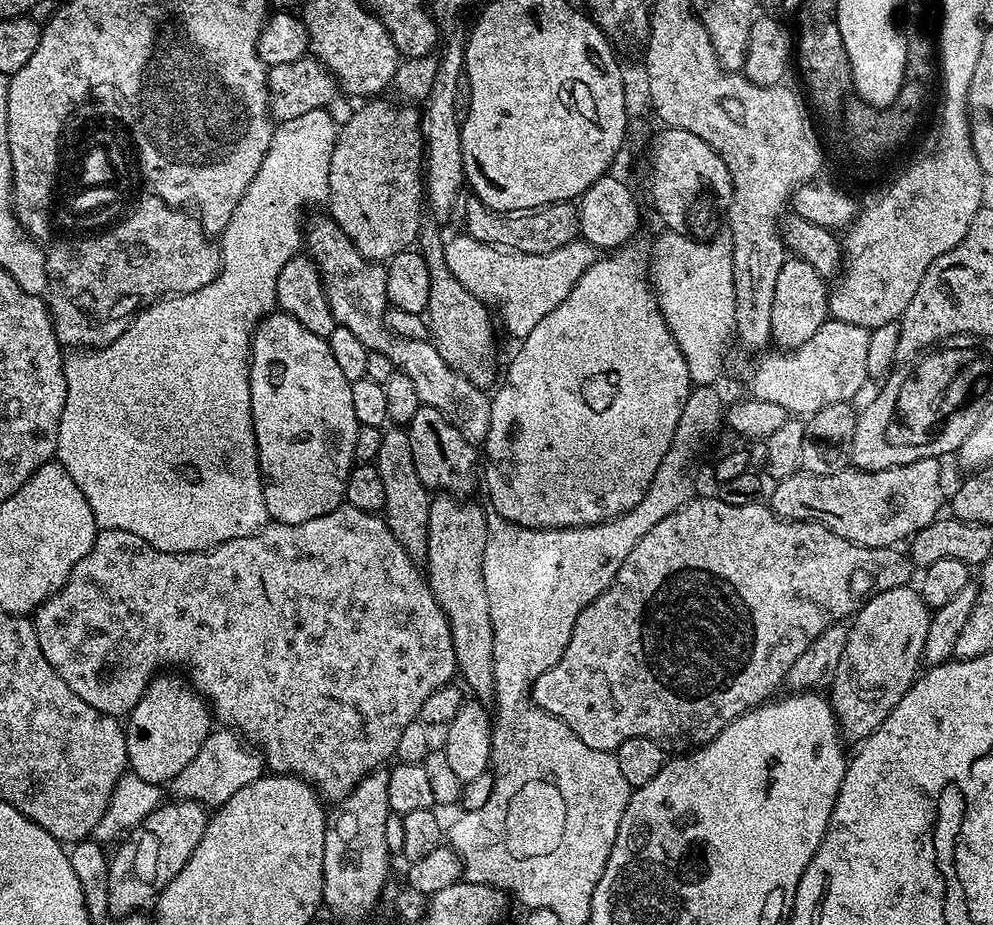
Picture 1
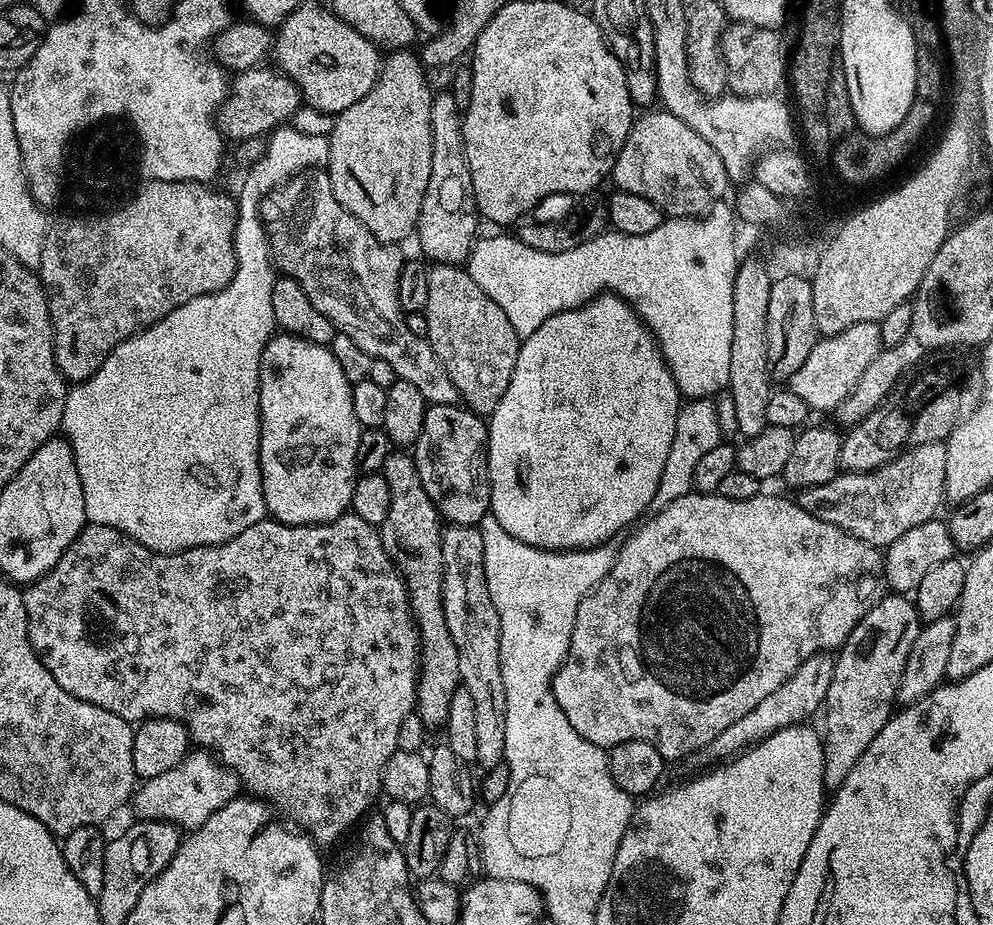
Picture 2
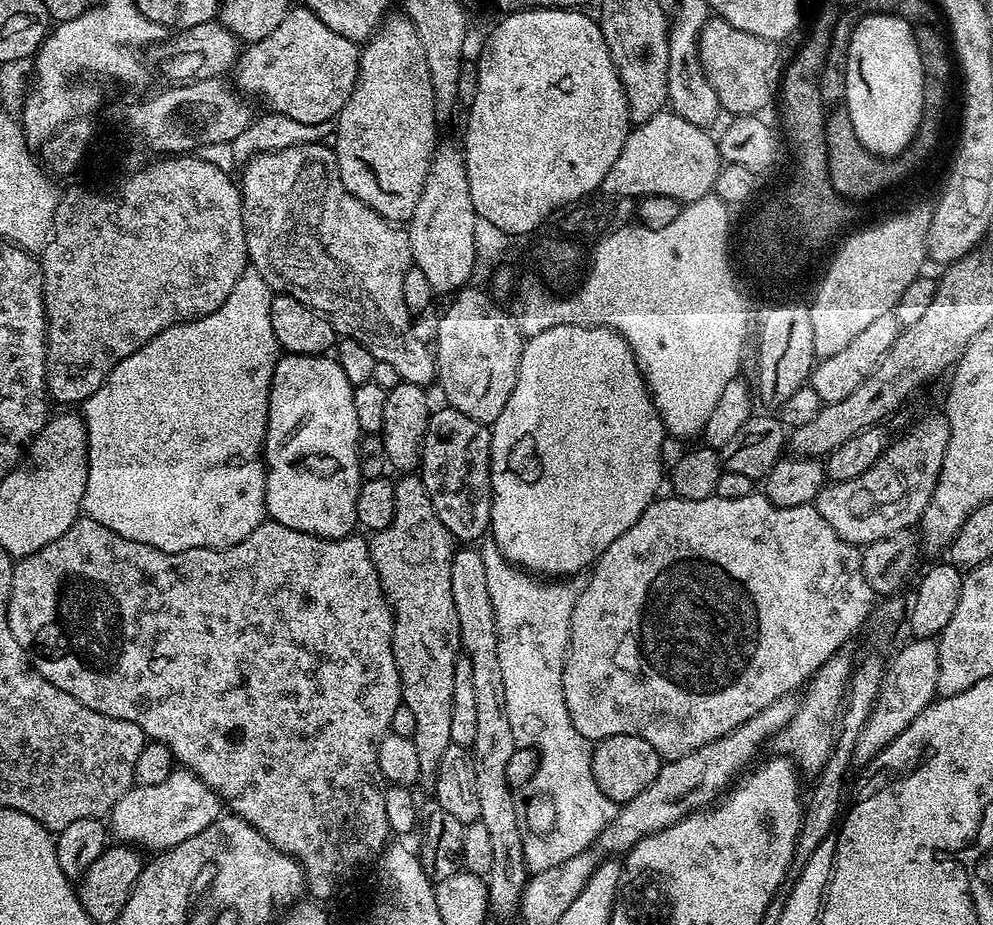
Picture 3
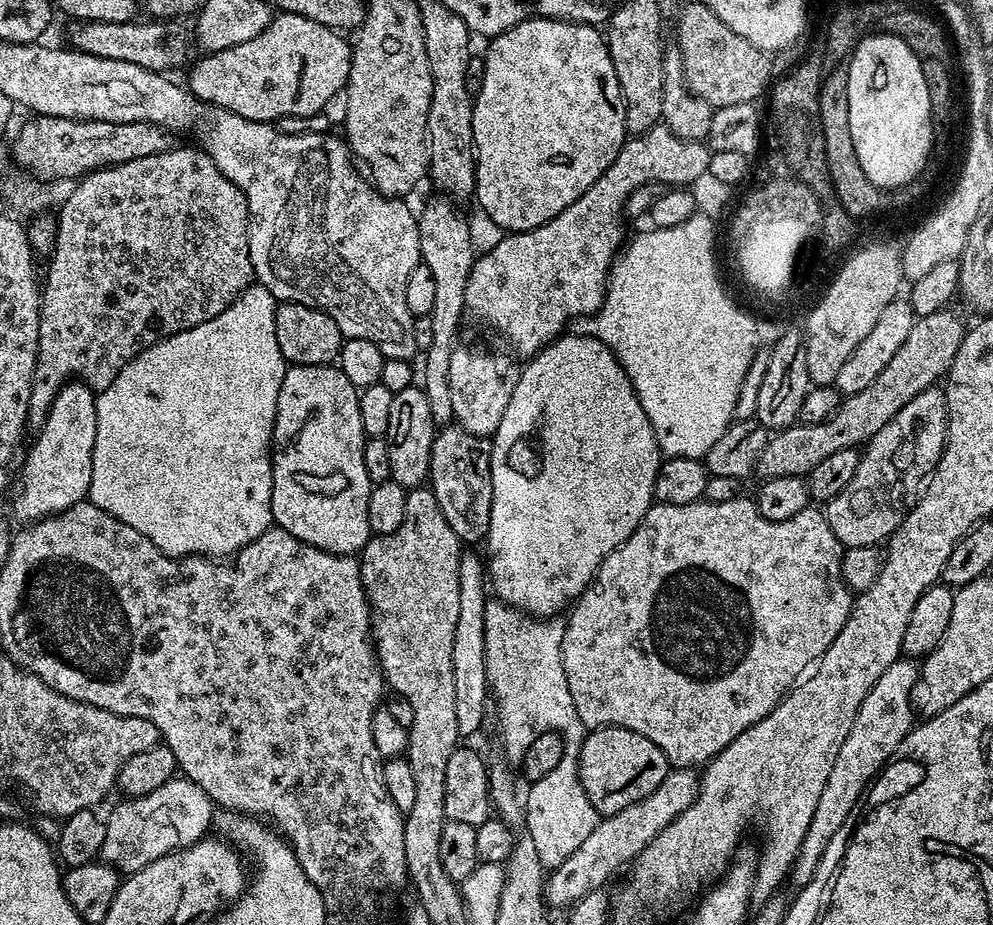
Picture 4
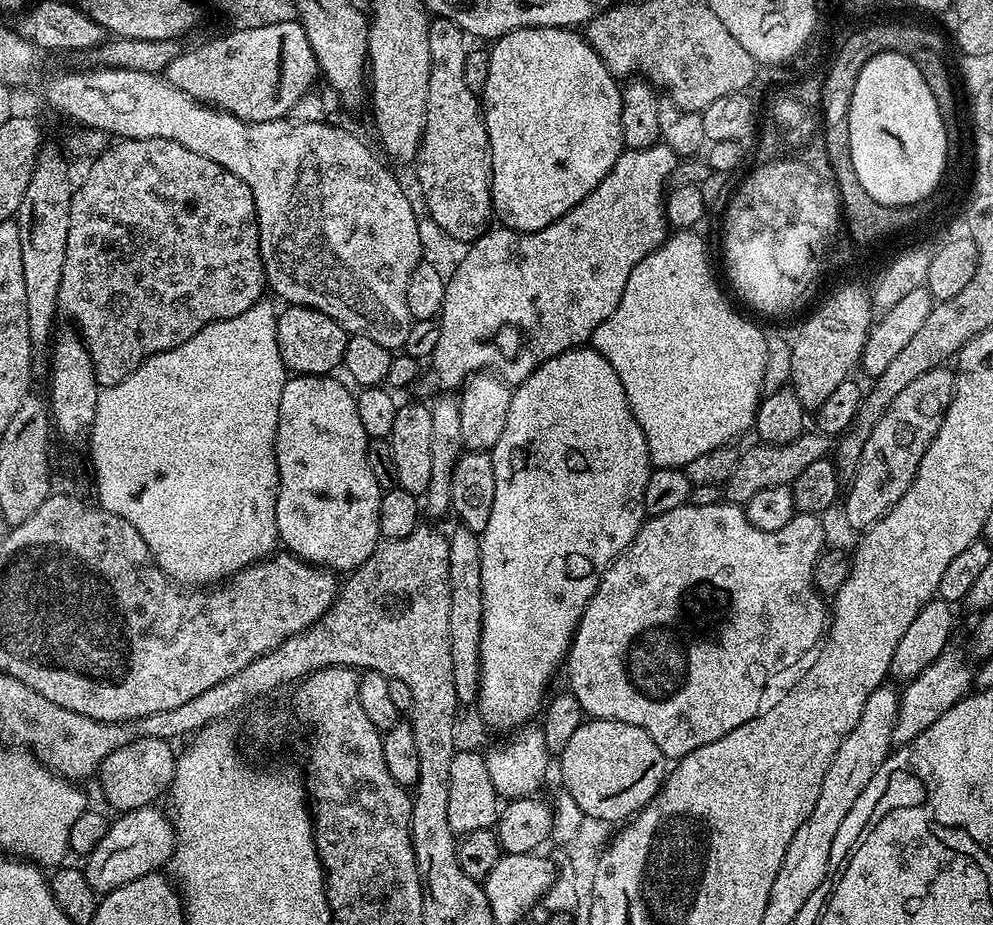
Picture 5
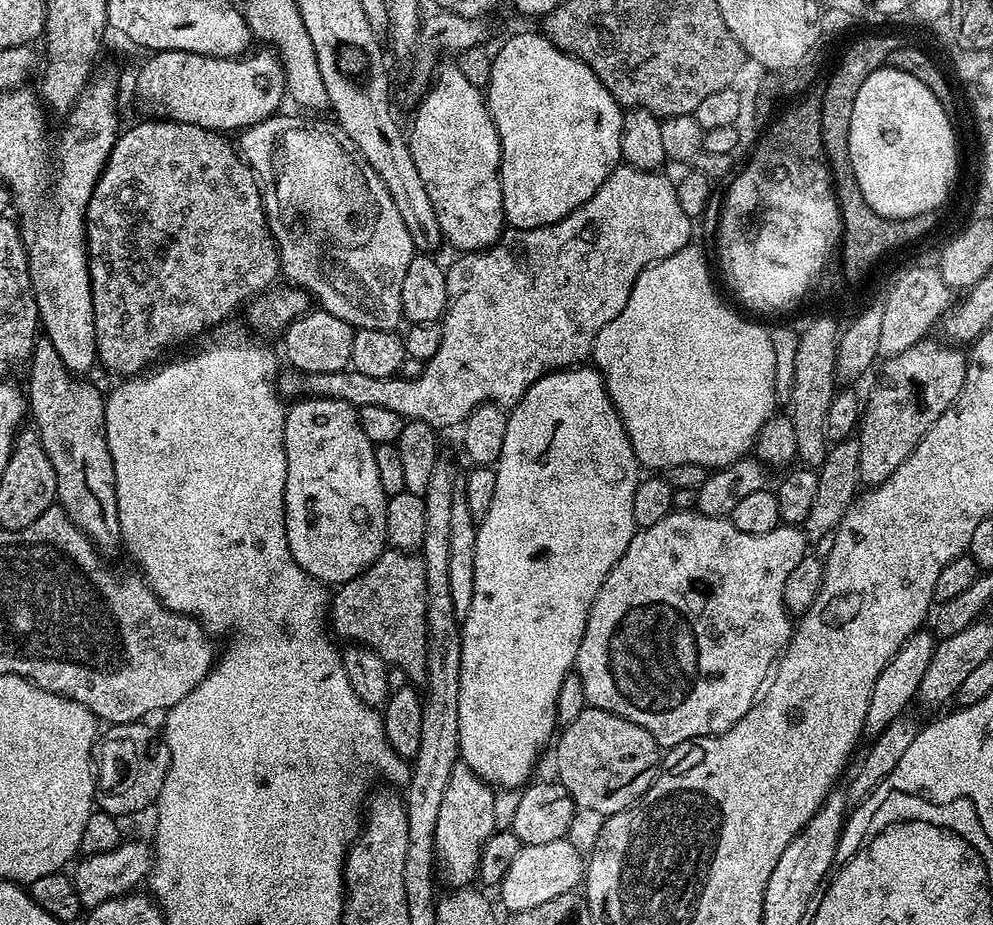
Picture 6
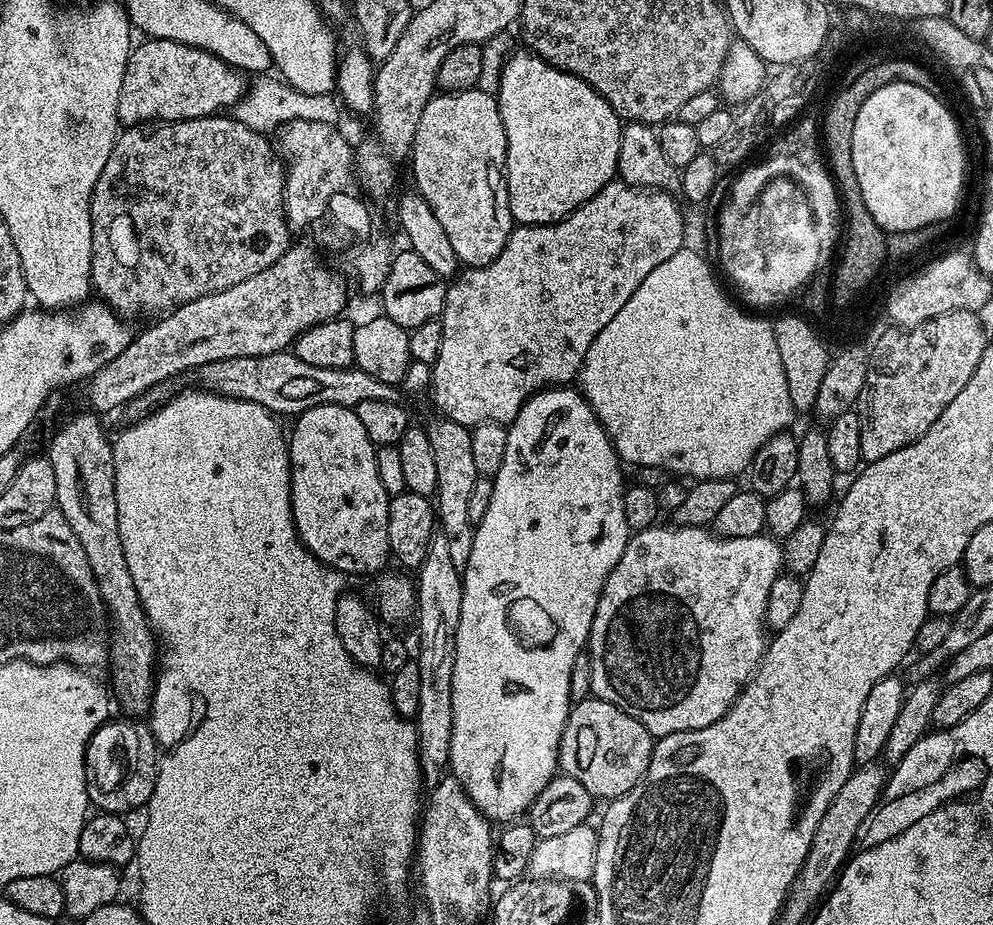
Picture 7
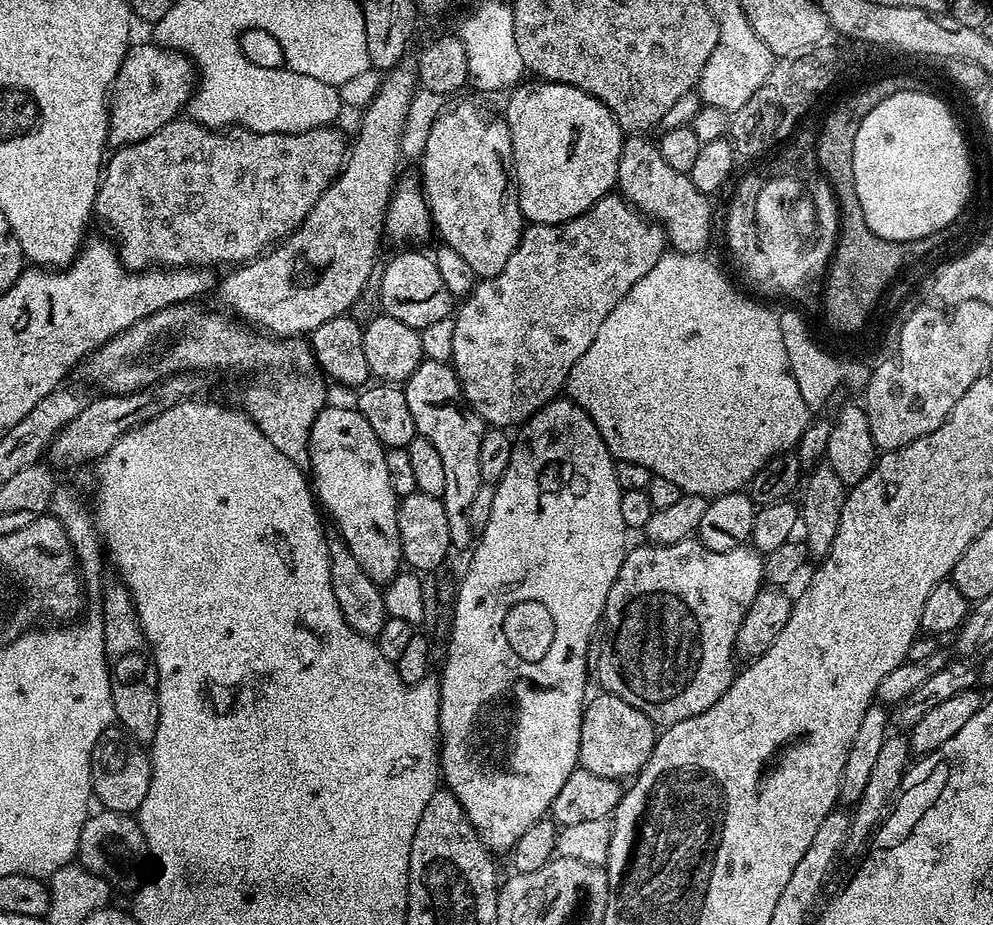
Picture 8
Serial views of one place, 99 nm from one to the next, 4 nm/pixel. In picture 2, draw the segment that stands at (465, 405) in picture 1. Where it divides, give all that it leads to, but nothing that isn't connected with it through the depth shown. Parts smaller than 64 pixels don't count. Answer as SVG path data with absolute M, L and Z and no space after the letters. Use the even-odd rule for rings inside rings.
M305 170L299 172L296 176L290 177L284 184L279 184L273 192L268 193L260 201L260 219L264 221L264 228L268 232L268 247L272 254L273 265L283 275L294 278L294 282L298 282L298 286L302 286L302 290L306 290L306 296L310 298L310 302L314 302L315 308L322 310L322 314L326 314L326 318L330 318L330 322L335 326L337 332L345 332L347 336L354 338L354 342L358 342L358 346L362 346L362 350L366 350L366 354L370 354L373 360L385 359L393 367L397 378L410 382L413 386L418 386L422 398L428 404L454 404L460 400L460 395L454 386L454 382L450 382L442 362L438 362L438 358L431 346L428 345L427 339L414 334L410 330L410 326L406 326L404 321L406 314L400 309L400 303L398 302L398 274L404 265L405 253L400 253L401 249L395 244L378 242L378 238L374 238L374 234L370 234L370 230L366 230L366 226L362 226L362 222L358 222L358 218L354 218L354 214L350 214L340 205L338 198L334 198L334 186L330 186L330 178L327 171Z

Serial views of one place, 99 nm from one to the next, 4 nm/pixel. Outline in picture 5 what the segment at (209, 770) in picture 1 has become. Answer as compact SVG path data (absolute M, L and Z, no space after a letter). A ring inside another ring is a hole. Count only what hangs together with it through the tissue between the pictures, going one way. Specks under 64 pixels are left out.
M160 806L137 808L134 812L126 812L115 817L108 825L106 838L98 842L98 846L83 861L82 871L86 882L90 882L92 889L98 893L114 891L126 882L134 882L134 878L142 878L147 872L160 872L171 861L172 852L176 849L176 832L172 829L172 822L167 811Z

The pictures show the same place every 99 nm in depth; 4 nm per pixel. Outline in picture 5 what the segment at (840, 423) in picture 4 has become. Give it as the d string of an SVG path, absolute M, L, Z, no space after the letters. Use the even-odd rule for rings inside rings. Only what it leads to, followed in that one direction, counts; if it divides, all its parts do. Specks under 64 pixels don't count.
M815 430L801 432L800 436L794 438L794 442L789 444L756 442L753 448L743 449L734 474L730 474L728 483L723 485L723 499L729 504L743 506L750 498L754 498L754 494L758 494L758 490L766 490L783 484L791 486L798 478L798 474L802 474L802 470L806 470L806 466L811 466L813 462L825 459L829 452L829 437Z

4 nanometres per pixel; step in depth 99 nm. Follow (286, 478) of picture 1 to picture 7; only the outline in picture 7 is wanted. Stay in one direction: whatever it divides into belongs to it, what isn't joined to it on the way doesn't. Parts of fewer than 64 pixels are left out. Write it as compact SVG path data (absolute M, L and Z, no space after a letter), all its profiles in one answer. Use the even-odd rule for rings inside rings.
M323 404L295 417L296 424L290 428L288 461L292 467L292 517L298 526L298 535L320 563L328 565L337 573L372 572L379 574L389 567L388 550L388 491L378 478L376 461L377 445L362 426L355 408Z

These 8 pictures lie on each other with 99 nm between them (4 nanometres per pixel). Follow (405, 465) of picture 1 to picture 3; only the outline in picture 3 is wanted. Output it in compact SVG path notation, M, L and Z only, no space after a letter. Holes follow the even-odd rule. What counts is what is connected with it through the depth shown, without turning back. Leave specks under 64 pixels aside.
M404 474L395 481L396 489L394 490L394 518L390 522L390 526L386 526L386 530L371 533L368 540L368 549L372 555L374 566L378 570L378 578L382 582L382 590L388 595L388 605L392 607L392 649L394 650L394 658L398 666L398 674L400 675L401 685L416 684L416 701L409 703L411 713L415 715L415 729L412 736L414 746L418 750L418 766L420 767L421 777L435 777L438 770L438 762L442 762L442 754L446 754L446 750L453 744L450 738L450 717L454 711L454 670L456 669L456 661L461 659L462 649L460 646L460 623L458 622L458 610L454 606L454 590L450 582L450 562L454 551L454 538L446 530L446 526L442 526L442 518L438 518L438 514L434 514L434 502L430 502L430 494L426 494L426 486L420 481L419 475Z

